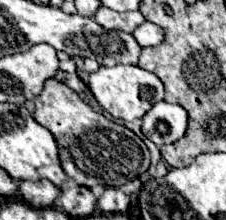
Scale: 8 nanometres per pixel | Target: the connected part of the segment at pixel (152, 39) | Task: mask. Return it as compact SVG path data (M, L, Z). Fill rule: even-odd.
M143 22L141 26L135 28L133 36L139 42L139 46L145 48L145 46L157 46L157 44L161 44L163 38L165 38L165 32L163 32L161 26L157 26L153 22Z

